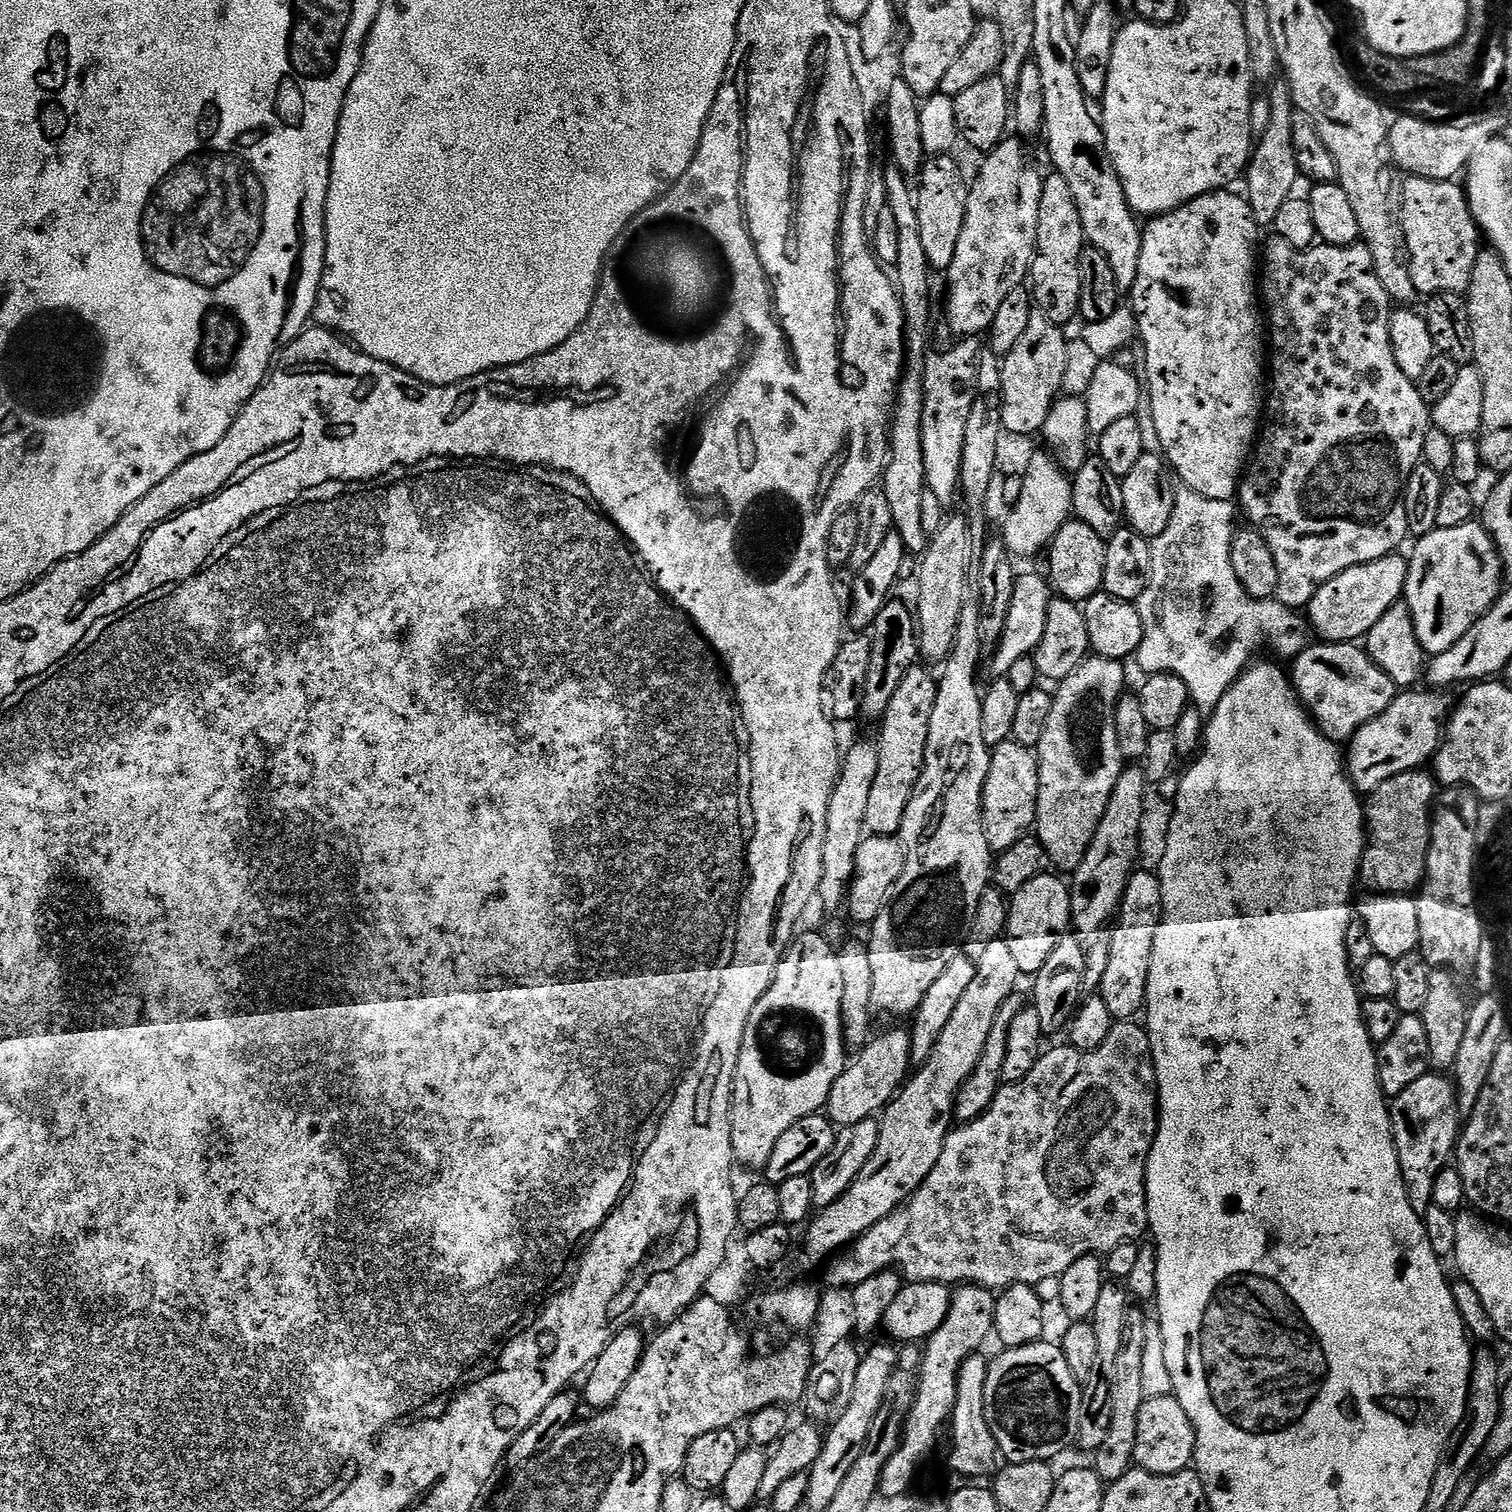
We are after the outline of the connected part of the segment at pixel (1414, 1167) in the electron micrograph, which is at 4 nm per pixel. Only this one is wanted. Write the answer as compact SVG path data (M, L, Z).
M1429 1074L1418 1078L1391 1101L1392 1137L1406 1186L1410 1206L1423 1213L1432 1207L1434 1178L1453 1159L1462 1131L1462 1114L1456 1102L1456 1085L1447 1075Z

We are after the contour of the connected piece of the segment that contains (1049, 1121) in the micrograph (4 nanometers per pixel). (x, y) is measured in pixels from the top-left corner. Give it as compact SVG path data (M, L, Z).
M1122 1020L1113 1023L1110 1034L1106 1034L1106 1042L1102 1042L1102 1046L1098 1046L1089 1052L1083 1052L1071 1046L1063 1046L1064 1048L1052 1048L1043 1053L1040 1061L1034 1066L1034 1070L1030 1070L1030 1074L1026 1074L1026 1078L1022 1078L1013 1084L1004 1084L996 1092L996 1097L988 1104L988 1109L981 1116L973 1118L969 1124L953 1127L949 1131L947 1138L942 1146L942 1154L938 1154L938 1162L934 1166L934 1170L930 1170L928 1177L922 1182L922 1186L918 1186L918 1190L913 1196L908 1197L906 1203L897 1208L892 1215L882 1218L882 1222L878 1222L874 1226L870 1226L870 1230L866 1230L860 1237L853 1240L850 1247L843 1254L837 1255L831 1261L832 1265L828 1268L828 1285L832 1290L853 1290L860 1283L868 1278L872 1278L880 1272L888 1269L895 1270L905 1281L908 1282L938 1282L939 1284L947 1284L949 1286L959 1286L962 1284L977 1284L980 1288L989 1290L1003 1290L1014 1286L1015 1284L1030 1284L1040 1286L1043 1280L1055 1281L1064 1275L1064 1271L1070 1266L1074 1266L1074 1262L1083 1256L1094 1256L1097 1254L1107 1254L1114 1250L1114 1246L1136 1242L1141 1239L1140 1235L1148 1232L1148 1203L1146 1202L1146 1166L1148 1165L1148 1155L1152 1149L1152 1143L1156 1137L1156 1122L1158 1119L1158 1101L1156 1099L1156 1071L1152 1065L1152 1051L1150 1050L1150 1042L1148 1041L1147 1031L1143 1027L1140 1028L1136 1022L1132 1020Z

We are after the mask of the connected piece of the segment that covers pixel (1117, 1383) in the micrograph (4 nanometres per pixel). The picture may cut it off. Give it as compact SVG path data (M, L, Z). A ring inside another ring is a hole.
M1125 1335L1124 1345L1118 1354L1118 1362L1114 1366L1112 1385L1110 1386L1110 1430L1106 1430L1106 1438L1102 1438L1102 1446L1094 1450L1094 1467L1101 1480L1111 1482L1122 1478L1134 1464L1134 1438L1138 1434L1138 1410L1142 1410L1146 1399L1142 1390L1142 1346L1143 1335Z

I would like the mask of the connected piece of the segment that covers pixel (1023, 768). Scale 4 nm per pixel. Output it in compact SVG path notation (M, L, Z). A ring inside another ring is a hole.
M1009 738L1003 744L995 745L991 749L986 761L988 773L982 779L982 791L980 793L980 805L984 807L982 822L984 823L984 833L986 842L993 853L1005 852L1014 842L1018 842L1020 837L1025 835L1035 825L1036 803L1038 802L1038 766L1033 749L1024 748L1015 740Z

